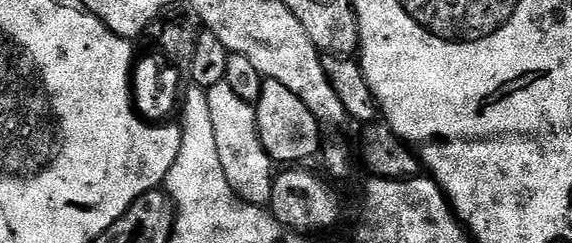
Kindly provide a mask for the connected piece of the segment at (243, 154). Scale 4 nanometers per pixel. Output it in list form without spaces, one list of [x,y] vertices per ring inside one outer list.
[[[226,82],[206,88],[206,96],[216,137],[216,150],[220,153],[220,165],[224,165],[224,177],[228,177],[228,185],[232,185],[234,192],[244,202],[266,207],[272,197],[276,164],[260,141],[255,104],[244,101]]]

